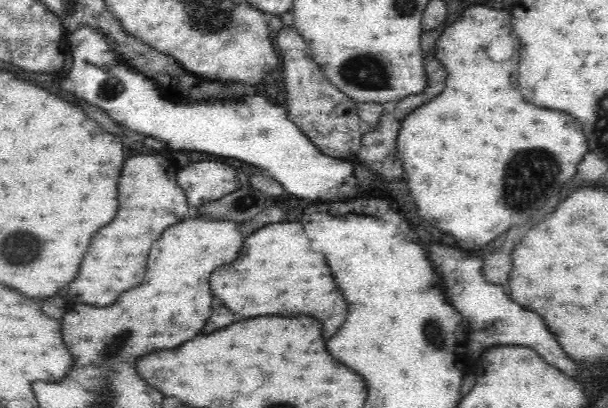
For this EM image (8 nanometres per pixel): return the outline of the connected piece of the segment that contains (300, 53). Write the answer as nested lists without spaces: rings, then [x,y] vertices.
[[[283,25],[276,37],[276,47],[282,55],[282,73],[288,89],[288,118],[312,140],[324,155],[339,160],[348,160],[360,151],[365,127],[357,115],[357,103],[347,95],[342,95],[326,77],[318,71],[318,65],[312,61],[310,47],[296,28]]]

